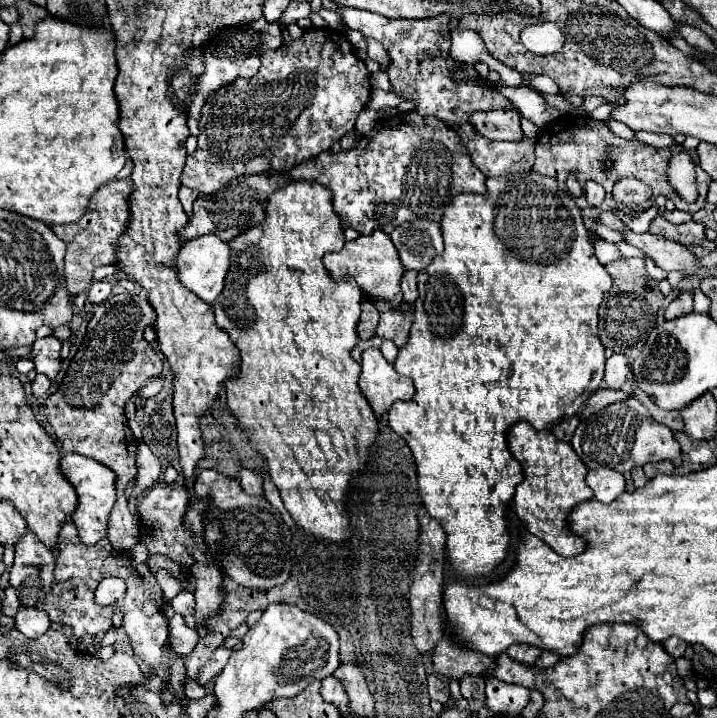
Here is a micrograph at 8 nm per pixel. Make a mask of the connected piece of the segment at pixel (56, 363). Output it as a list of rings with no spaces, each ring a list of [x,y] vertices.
[[[46,336],[46,338],[34,340],[32,350],[30,350],[30,358],[32,358],[32,362],[36,364],[34,370],[36,370],[38,374],[46,374],[52,382],[54,382],[54,378],[58,376],[60,366],[62,366],[60,346],[62,346],[62,340],[52,338],[52,336]]]

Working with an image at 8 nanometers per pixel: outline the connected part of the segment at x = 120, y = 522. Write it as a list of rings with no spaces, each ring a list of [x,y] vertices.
[[[120,292],[110,298],[106,298],[102,304],[96,306],[92,320],[88,322],[86,336],[80,344],[80,348],[74,354],[74,360],[58,386],[58,390],[44,400],[44,414],[54,428],[54,434],[62,446],[62,450],[82,454],[88,458],[94,458],[96,462],[102,462],[116,474],[116,488],[118,488],[118,498],[116,504],[110,512],[108,518],[108,540],[116,550],[128,550],[138,542],[138,532],[140,532],[140,522],[138,518],[128,510],[128,500],[124,496],[126,486],[134,480],[136,476],[136,446],[134,446],[134,436],[132,430],[128,428],[126,416],[124,416],[124,404],[126,400],[136,394],[148,380],[156,378],[162,372],[162,360],[156,356],[156,352],[148,346],[144,340],[144,328],[154,324],[154,310],[150,308],[148,300],[142,294],[128,294]]]

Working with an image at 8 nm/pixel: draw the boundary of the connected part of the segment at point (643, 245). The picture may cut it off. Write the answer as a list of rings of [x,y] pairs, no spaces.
[[[626,230],[626,242],[640,248],[646,256],[650,256],[656,262],[656,266],[664,268],[666,272],[676,270],[676,272],[682,272],[684,276],[688,276],[688,274],[696,274],[700,268],[694,254],[686,246],[682,246],[674,240],[658,238],[650,232],[636,234],[632,230]]]

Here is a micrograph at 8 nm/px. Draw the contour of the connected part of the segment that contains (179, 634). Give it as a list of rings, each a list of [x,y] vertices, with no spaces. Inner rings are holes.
[[[174,614],[168,620],[168,640],[166,644],[182,658],[188,658],[198,644],[198,630],[192,630],[186,626],[184,618],[180,614]]]

